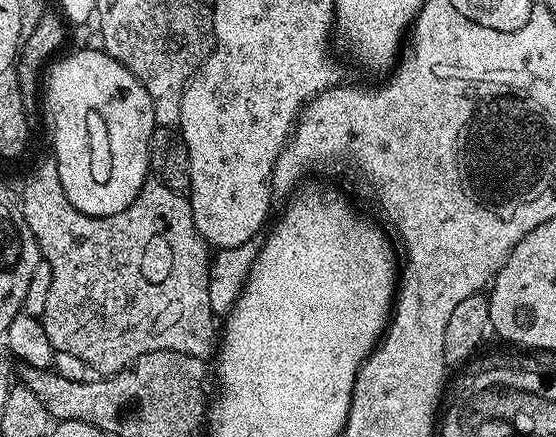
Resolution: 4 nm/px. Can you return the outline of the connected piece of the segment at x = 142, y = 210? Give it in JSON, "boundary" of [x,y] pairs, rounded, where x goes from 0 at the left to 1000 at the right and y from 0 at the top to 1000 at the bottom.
{"boundary":[[[83,364],[83,371],[49,410],[40,442],[36,432],[36,467],[43,501],[68,558],[74,595],[79,600],[81,613],[83,606],[90,613],[90,654],[83,661],[83,691],[76,698],[72,732],[79,748],[79,767],[86,771],[86,785],[95,799],[119,803],[122,812],[137,812],[144,822],[151,822],[151,831],[158,831],[164,847],[176,858],[212,854],[245,822],[252,822],[252,812],[266,812],[273,803],[290,799],[324,803],[365,822],[376,819],[376,808],[379,815],[388,789],[388,735],[385,744],[383,730],[387,732],[387,728],[381,723],[378,677],[374,675],[381,579],[371,549],[353,529],[345,501],[345,474],[329,444],[318,442],[315,432],[281,410],[266,410],[257,419],[255,435],[245,446],[245,455],[236,469],[223,474],[223,483],[192,497],[151,492],[144,483],[137,483],[137,474],[129,474],[129,465],[122,465],[122,446],[115,446],[115,428],[108,419],[104,375],[94,364]]]}

